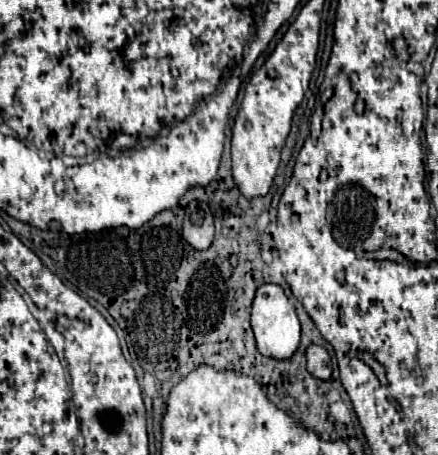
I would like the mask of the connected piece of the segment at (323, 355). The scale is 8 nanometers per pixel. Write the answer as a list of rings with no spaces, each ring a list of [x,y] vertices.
[[[311,345],[307,349],[307,371],[317,379],[327,381],[331,377],[331,357],[323,347]]]

